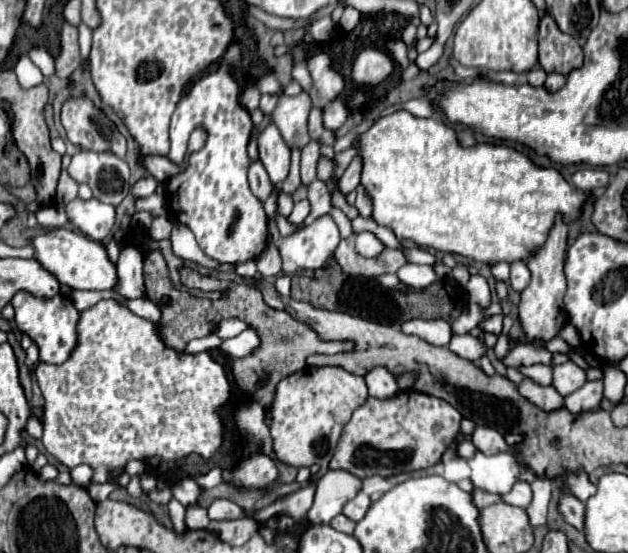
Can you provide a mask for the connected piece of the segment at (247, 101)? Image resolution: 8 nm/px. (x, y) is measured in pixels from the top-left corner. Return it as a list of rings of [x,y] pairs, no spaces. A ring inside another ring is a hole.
[[[253,85],[253,87],[249,87],[249,89],[243,91],[243,95],[241,95],[241,105],[243,105],[249,113],[253,113],[253,111],[259,107],[259,99],[261,99],[261,93],[259,93],[259,89]]]

